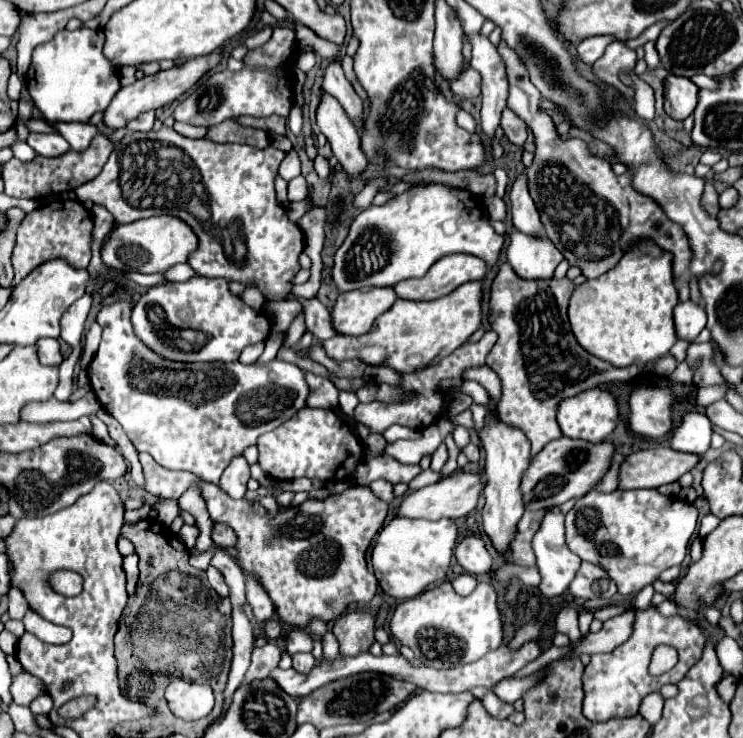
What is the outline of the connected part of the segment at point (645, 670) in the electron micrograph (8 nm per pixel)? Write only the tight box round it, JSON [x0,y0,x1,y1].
[583,608,705,722]

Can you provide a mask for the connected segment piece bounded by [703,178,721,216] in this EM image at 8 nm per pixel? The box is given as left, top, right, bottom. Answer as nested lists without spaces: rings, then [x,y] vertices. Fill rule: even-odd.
[[[715,178],[709,180],[709,190],[707,190],[707,194],[703,194],[703,204],[711,216],[717,216],[717,212],[721,210],[719,208],[719,192],[715,190]]]

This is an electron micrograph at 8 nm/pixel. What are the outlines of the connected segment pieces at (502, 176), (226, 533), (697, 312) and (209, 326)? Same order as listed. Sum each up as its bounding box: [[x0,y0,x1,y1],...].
[[493,168,509,198],[211,524,237,548],[675,300,707,340],[131,278,269,362]]

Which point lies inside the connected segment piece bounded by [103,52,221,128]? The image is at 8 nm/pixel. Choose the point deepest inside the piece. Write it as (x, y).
(151, 92)

